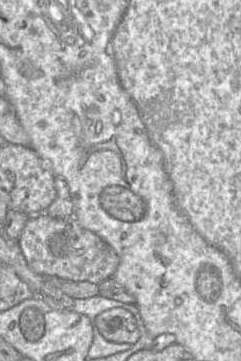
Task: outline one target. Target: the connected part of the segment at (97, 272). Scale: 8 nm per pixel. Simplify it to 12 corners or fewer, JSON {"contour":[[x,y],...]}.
{"contour":[[32,215],[18,244],[44,277],[100,284],[118,254],[74,218]]}

